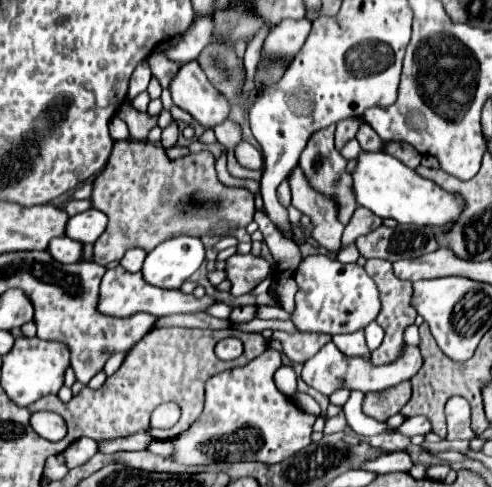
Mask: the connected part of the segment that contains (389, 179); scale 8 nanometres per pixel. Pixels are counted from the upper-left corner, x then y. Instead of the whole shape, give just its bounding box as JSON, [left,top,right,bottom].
[353,152,467,230]

